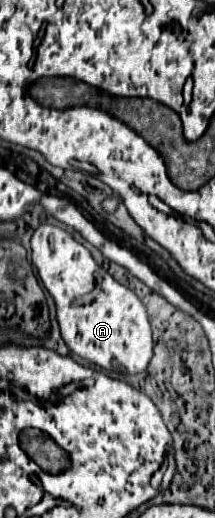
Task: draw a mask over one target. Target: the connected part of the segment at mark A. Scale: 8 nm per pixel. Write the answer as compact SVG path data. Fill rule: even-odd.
M41 225L31 237L31 251L38 278L57 305L57 321L67 347L107 371L121 367L129 373L145 371L153 357L153 339L139 297L99 267L91 253L61 227Z

